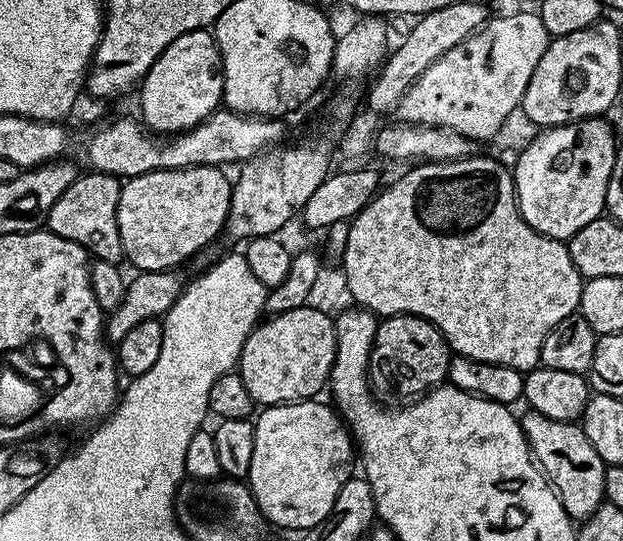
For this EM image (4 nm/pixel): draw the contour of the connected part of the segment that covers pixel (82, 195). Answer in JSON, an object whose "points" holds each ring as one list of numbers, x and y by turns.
{"points":[[88,170,88,173,77,175,73,182,50,206,47,231,58,234,70,242,78,242,88,251,89,257,96,260,105,260,119,265,124,260,122,250,122,234,118,234,118,198,120,197,121,181,105,172]]}

